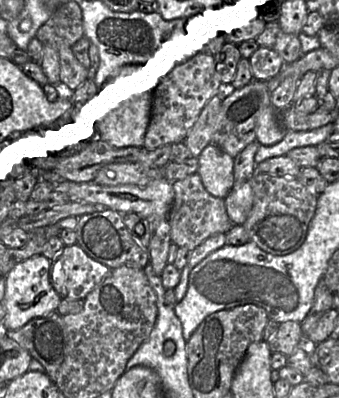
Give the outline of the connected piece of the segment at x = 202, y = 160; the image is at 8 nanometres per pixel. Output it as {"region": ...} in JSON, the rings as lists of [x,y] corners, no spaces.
{"region":[[[207,144],[200,152],[197,174],[211,195],[225,198],[234,184],[233,158],[215,144]]]}

